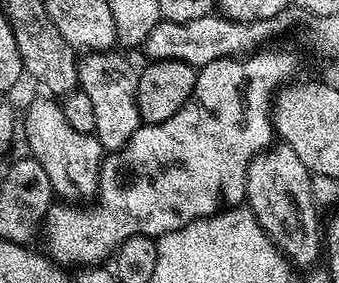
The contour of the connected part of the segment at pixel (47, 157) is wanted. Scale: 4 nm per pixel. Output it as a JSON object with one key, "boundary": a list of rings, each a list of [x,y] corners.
{"boundary":[[[45,94],[31,101],[29,109],[23,112],[23,136],[24,132],[29,142],[28,155],[43,166],[47,178],[51,178],[54,193],[62,201],[85,202],[96,197],[103,159],[103,149],[96,135],[74,130],[67,122],[60,103]]]}

